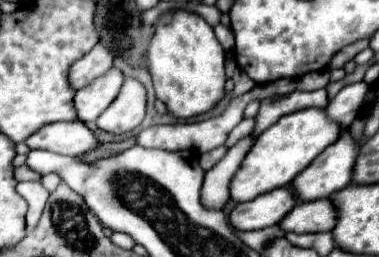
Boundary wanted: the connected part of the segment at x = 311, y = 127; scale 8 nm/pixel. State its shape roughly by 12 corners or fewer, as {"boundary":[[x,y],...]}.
{"boundary":[[320,108],[282,116],[230,182],[248,202],[288,186],[338,140]]}

